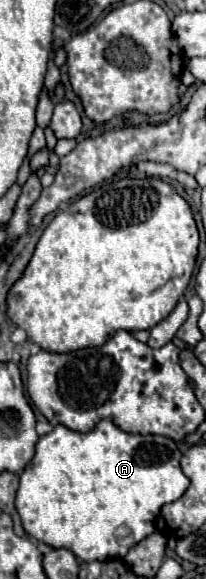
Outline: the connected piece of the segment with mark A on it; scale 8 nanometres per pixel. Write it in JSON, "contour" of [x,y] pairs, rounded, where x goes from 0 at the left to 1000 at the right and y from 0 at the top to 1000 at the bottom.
{"contour":[[[495,724],[427,748],[272,734],[262,744],[194,755],[175,786],[97,820],[78,879],[146,927],[243,945],[340,948],[388,969],[612,962],[660,938],[748,921],[748,900],[786,872],[854,865],[913,845],[922,827],[883,817],[874,793],[883,782],[825,755],[612,748],[544,724]]]}

